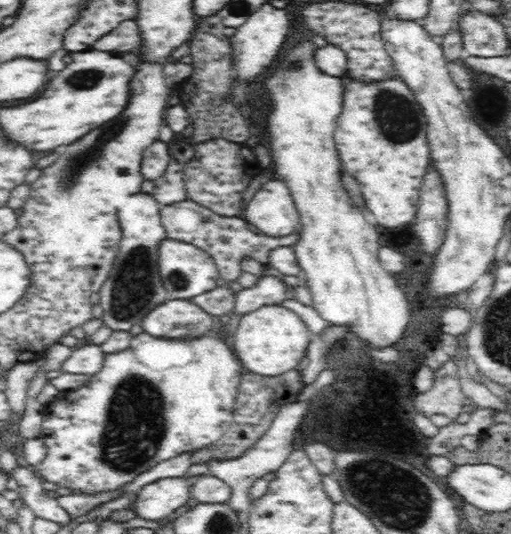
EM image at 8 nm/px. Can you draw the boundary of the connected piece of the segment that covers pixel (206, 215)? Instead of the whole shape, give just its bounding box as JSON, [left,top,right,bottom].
[160,199,300,281]

